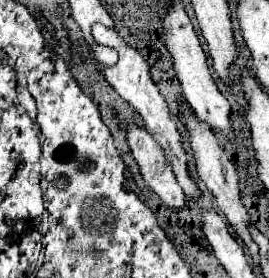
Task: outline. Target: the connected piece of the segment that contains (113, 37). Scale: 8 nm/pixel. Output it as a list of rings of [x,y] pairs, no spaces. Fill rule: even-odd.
[[[96,24],[96,26],[92,28],[92,36],[94,36],[96,44],[110,46],[110,48],[114,48],[114,50],[118,52],[118,62],[116,62],[116,66],[112,66],[112,68],[100,66],[100,70],[104,72],[104,76],[106,76],[106,80],[112,84],[112,88],[114,88],[126,102],[130,102],[130,104],[140,112],[140,116],[142,116],[144,122],[146,122],[146,130],[148,130],[148,132],[154,136],[154,140],[164,148],[168,160],[172,162],[172,168],[174,168],[174,172],[176,172],[176,180],[178,180],[178,184],[182,186],[188,202],[198,202],[200,196],[202,196],[202,190],[198,188],[198,184],[192,180],[192,176],[190,176],[190,172],[188,172],[188,154],[186,154],[186,148],[184,148],[184,144],[182,144],[182,132],[180,132],[180,128],[178,128],[178,120],[176,120],[176,116],[170,112],[168,102],[164,100],[164,96],[160,94],[158,86],[154,84],[146,60],[144,60],[134,48],[130,48],[130,46],[118,36],[116,30],[110,30],[110,28],[104,28],[102,24]]]

